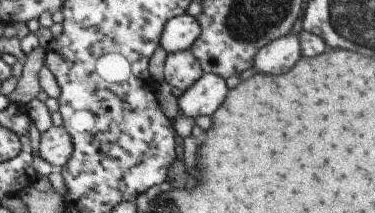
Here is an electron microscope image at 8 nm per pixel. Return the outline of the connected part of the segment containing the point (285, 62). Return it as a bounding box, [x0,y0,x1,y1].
[253,32,303,75]

